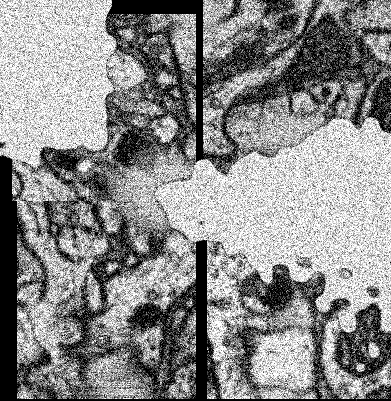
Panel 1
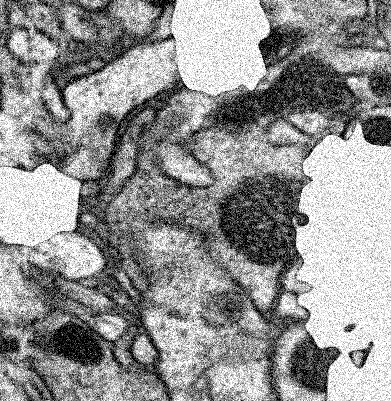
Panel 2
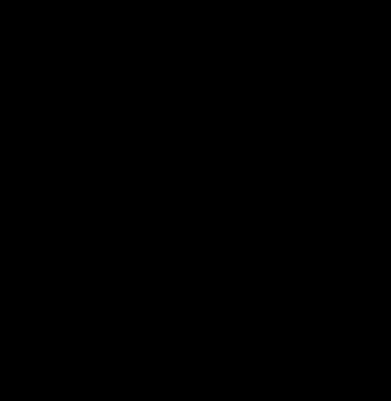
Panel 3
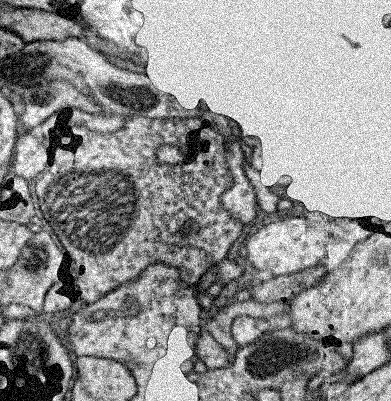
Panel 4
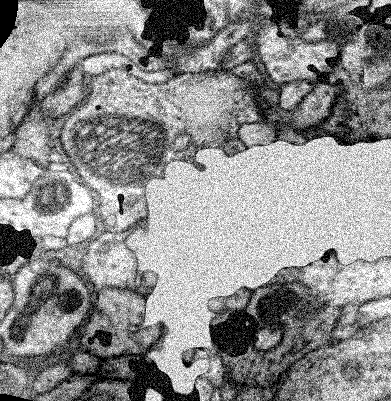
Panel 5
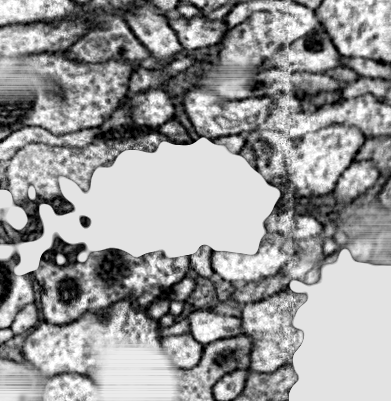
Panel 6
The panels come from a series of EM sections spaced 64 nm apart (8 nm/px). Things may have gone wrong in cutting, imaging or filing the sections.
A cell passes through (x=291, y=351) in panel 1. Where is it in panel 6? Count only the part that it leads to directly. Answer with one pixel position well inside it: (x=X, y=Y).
(x=68, y=400)

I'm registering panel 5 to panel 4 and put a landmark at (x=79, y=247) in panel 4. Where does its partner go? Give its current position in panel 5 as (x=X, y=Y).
(x=108, y=181)

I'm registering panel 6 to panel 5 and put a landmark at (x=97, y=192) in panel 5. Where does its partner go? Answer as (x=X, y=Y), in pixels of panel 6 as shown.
(x=38, y=276)

